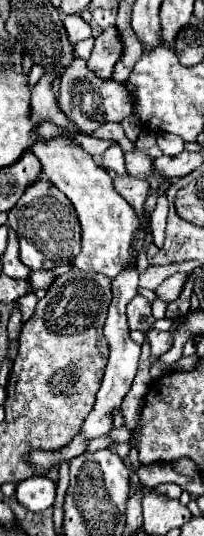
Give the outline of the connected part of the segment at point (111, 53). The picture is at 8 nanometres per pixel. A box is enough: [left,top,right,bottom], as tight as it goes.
[89,25,123,79]

